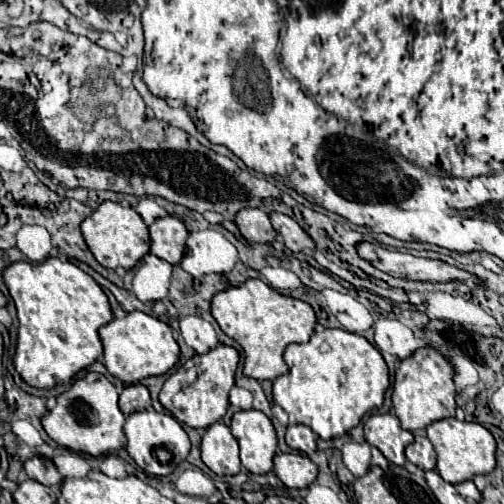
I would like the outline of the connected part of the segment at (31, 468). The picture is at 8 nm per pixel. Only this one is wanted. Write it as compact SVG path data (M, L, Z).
M35 455L35 457L27 459L23 467L25 467L25 473L27 473L29 479L35 479L35 481L47 485L47 487L57 485L57 483L63 481L63 477L59 475L59 471L57 471L57 467L53 465L51 459Z

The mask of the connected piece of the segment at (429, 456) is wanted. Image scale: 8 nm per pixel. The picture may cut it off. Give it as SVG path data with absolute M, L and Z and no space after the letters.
M415 435L415 441L405 449L407 459L419 469L435 469L435 451L427 437Z

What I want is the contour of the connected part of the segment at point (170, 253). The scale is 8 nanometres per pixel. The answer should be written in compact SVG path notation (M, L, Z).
M161 217L149 225L151 253L171 265L177 265L185 253L187 229L177 217Z

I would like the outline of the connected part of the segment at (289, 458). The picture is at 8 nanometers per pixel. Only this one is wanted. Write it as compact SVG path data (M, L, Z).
M277 453L273 459L275 475L295 489L309 487L317 477L317 465L303 453Z

